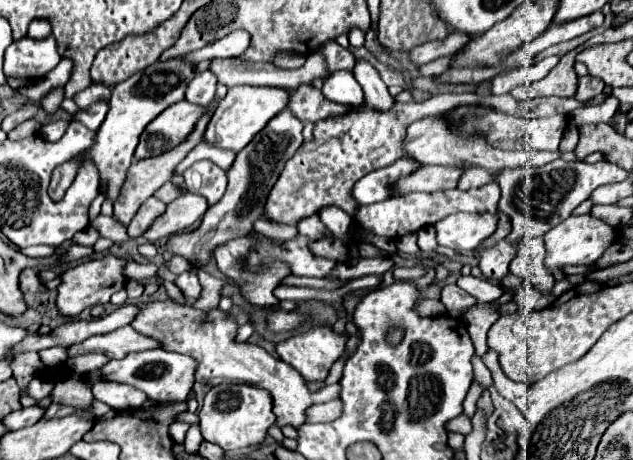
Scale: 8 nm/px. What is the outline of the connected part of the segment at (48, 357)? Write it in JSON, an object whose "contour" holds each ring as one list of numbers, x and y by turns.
{"contour":[[54,346,39,352,42,362,46,366,57,366,64,364,68,357,66,354,66,348,60,346]]}

